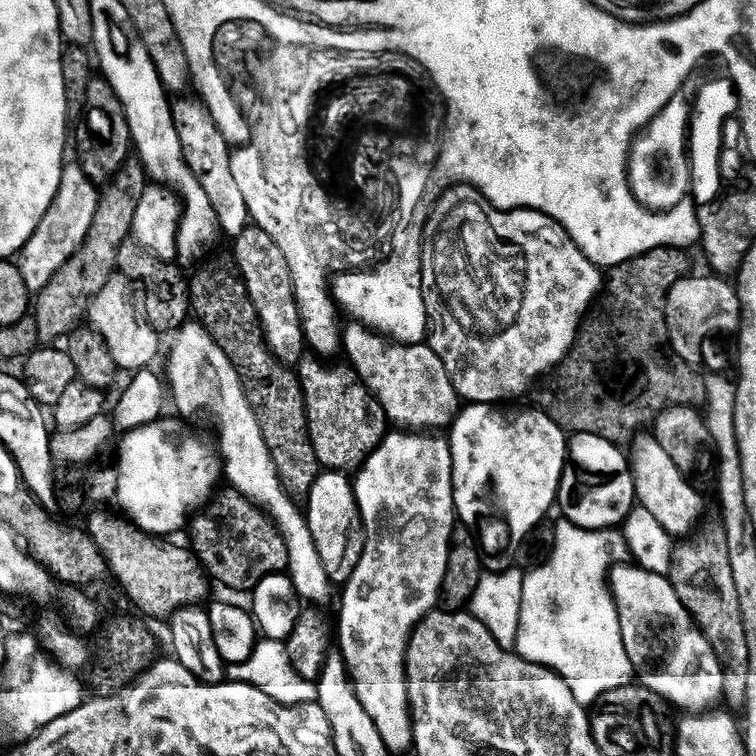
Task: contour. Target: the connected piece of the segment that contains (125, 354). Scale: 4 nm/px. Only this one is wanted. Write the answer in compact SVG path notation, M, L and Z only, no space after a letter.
M120 274L111 275L97 295L92 297L92 301L86 310L87 319L90 318L91 327L101 335L106 349L113 359L114 365L121 371L130 370L137 372L147 369L158 354L159 335L151 330L147 330L138 322L138 310L130 303L129 281Z

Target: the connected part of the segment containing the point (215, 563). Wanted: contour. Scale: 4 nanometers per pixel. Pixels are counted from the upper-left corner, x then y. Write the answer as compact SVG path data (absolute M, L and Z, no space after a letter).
M221 491L190 520L190 548L204 571L215 583L217 580L228 588L244 588L247 584L248 588L272 573L283 573L287 563L287 548L276 521L241 492L227 491Z

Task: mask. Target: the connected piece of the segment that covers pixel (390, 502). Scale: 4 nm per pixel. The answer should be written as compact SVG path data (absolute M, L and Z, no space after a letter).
M392 431L368 455L354 476L363 540L359 549L360 561L340 596L340 656L352 675L350 684L361 706L376 724L378 736L388 736L388 740L400 740L400 744L404 744L404 740L414 740L414 724L404 724L404 715L410 712L406 671L408 639L421 620L437 607L436 591L440 586L442 588L438 574L445 573L448 568L448 539L454 527L454 498L449 473L440 469L440 448L428 437L431 435Z

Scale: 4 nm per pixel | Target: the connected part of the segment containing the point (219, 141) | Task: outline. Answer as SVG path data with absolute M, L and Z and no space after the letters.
M209 117L204 120L188 120L188 136L180 137L184 162L187 169L190 168L200 182L199 189L207 197L213 208L219 229L223 235L237 238L249 227L250 217L247 204L242 198L237 182L231 172L231 149L222 136L215 132Z

